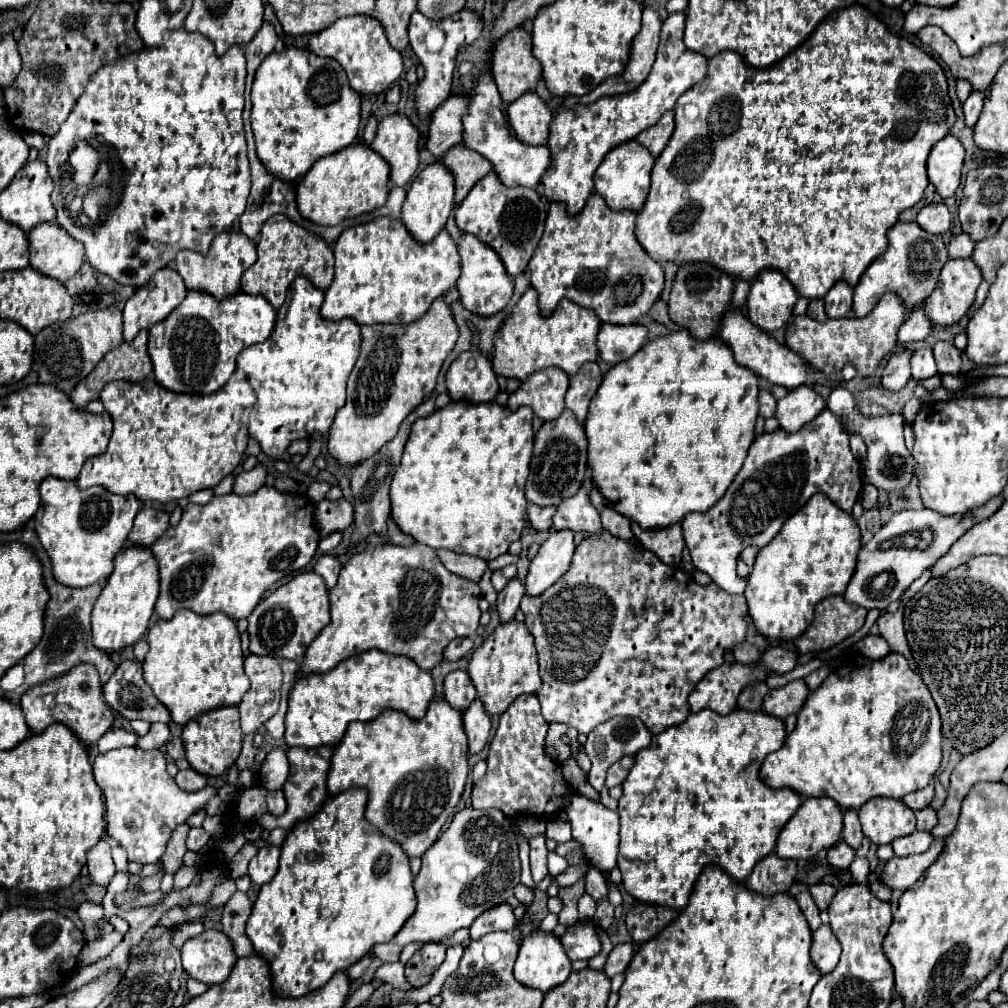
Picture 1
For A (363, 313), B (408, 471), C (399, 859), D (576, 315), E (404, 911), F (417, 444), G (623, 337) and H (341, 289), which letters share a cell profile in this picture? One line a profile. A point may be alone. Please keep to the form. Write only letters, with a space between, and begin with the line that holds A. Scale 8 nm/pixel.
A H
B F
C E
D
G

